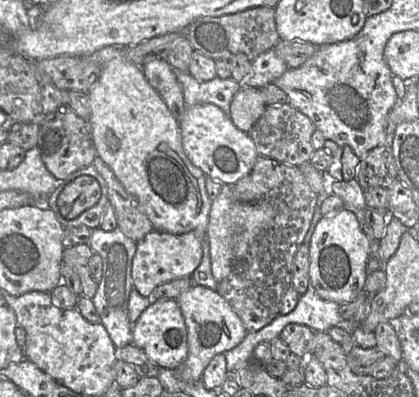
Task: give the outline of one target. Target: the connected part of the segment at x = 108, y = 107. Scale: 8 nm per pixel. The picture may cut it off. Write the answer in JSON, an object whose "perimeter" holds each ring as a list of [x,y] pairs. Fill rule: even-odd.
{"perimeter":[[[117,55],[106,62],[100,72],[99,78],[88,91],[89,103],[91,108],[90,118],[88,120],[89,129],[95,145],[97,155],[111,168],[117,179],[122,183],[128,193],[134,196],[143,212],[150,220],[153,228],[171,234],[183,234],[193,231],[200,236],[200,242],[206,235],[209,222],[209,213],[212,200],[209,198],[206,190],[205,173],[196,167],[187,157],[183,145],[178,119],[171,113],[166,103],[159,93],[149,84],[142,69],[137,65],[127,61],[122,55]]]}

